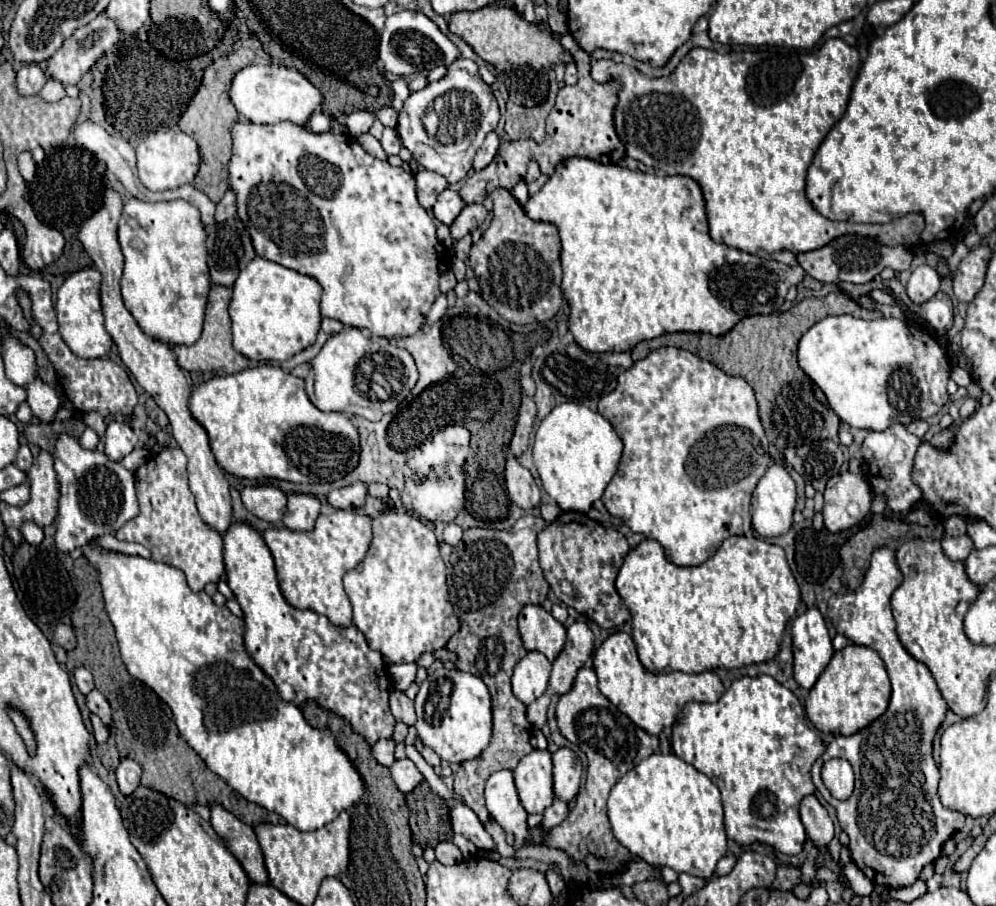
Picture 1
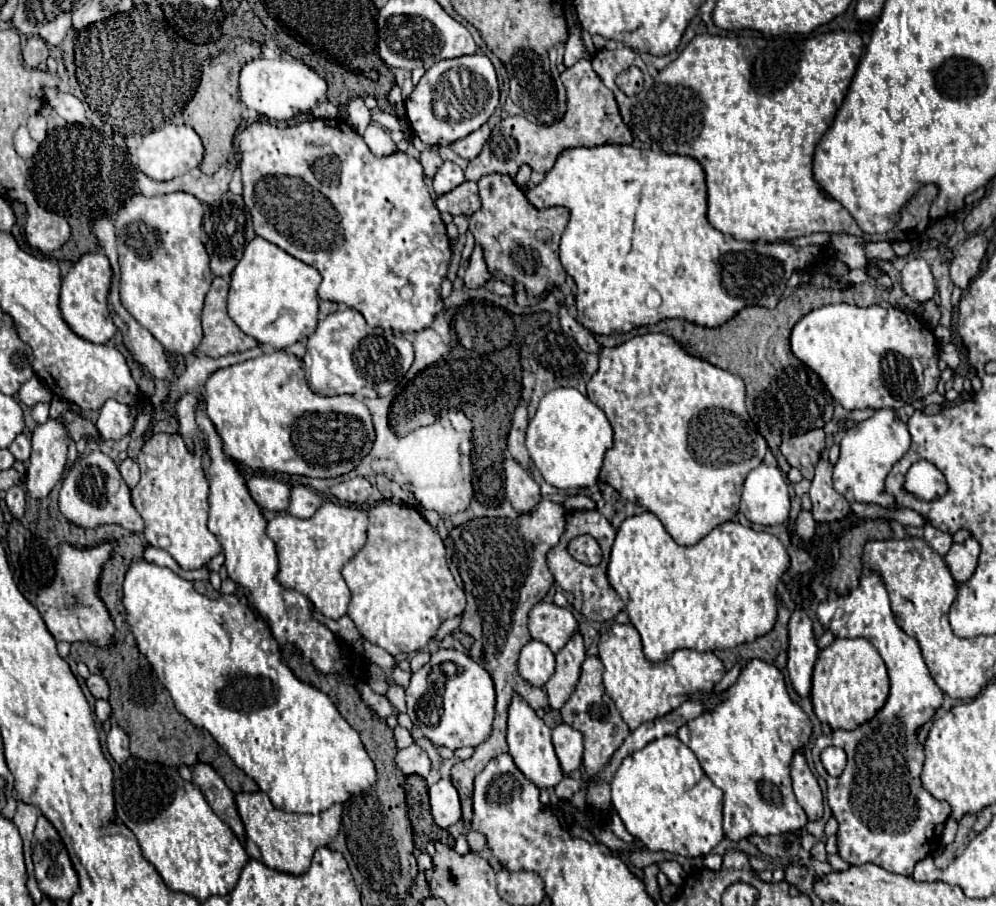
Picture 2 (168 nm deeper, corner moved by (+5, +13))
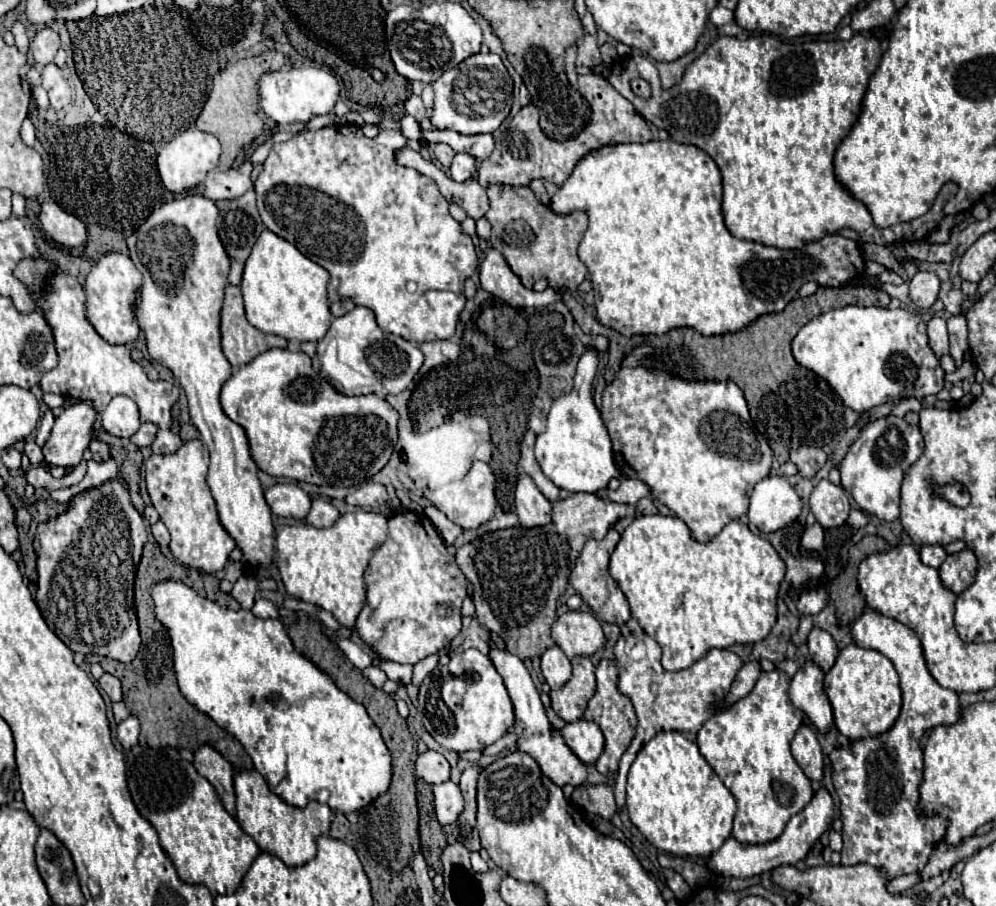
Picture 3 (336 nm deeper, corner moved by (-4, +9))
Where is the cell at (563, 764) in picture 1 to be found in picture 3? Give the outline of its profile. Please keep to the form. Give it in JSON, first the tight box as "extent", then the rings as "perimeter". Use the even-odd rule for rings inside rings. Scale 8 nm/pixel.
{"extent":[561,719,603,765],"perimeter":[[[579,719],[573,723],[567,723],[561,729],[561,735],[565,739],[565,743],[571,747],[571,751],[585,763],[591,765],[599,759],[599,755],[603,753],[603,733],[599,729],[597,723],[587,721],[587,719]]]}

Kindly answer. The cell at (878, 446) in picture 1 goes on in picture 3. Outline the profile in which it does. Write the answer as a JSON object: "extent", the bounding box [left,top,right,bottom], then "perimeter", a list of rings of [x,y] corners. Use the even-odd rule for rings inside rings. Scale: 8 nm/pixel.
{"extent":[839,415,923,521],"perimeter":[[[889,415],[865,427],[859,439],[849,447],[839,471],[841,485],[853,495],[861,511],[877,517],[879,521],[895,521],[899,517],[899,489],[907,469],[923,453],[923,437],[919,427],[909,425],[905,419]]]}

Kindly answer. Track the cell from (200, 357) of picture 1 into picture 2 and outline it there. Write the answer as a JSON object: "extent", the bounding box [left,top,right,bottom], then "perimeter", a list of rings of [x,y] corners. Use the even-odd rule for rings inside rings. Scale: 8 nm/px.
{"extent":[196,277,258,357],"perimeter":[[[214,277],[202,311],[204,339],[196,349],[198,355],[222,357],[258,345],[256,339],[242,333],[240,327],[228,317],[226,299],[228,299],[228,281],[222,277]]]}

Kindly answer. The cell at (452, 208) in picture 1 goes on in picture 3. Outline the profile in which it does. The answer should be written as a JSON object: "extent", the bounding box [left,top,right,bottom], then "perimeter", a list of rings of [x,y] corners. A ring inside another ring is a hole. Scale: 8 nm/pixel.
{"extent":[451,153,477,181],"perimeter":[[[457,153],[453,157],[453,163],[451,163],[451,179],[455,181],[467,181],[473,177],[477,169],[477,163],[475,163],[475,157],[469,155],[469,153]]]}

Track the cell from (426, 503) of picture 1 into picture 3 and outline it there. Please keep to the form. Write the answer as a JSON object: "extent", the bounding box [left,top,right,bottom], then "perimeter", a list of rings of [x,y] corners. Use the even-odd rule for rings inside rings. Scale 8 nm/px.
{"extent":[425,461,497,529],"perimeter":[[[473,461],[473,467],[469,469],[469,473],[459,479],[459,481],[451,481],[443,487],[437,489],[427,489],[425,497],[437,507],[441,509],[453,523],[461,525],[463,529],[477,529],[479,525],[487,523],[493,517],[493,511],[497,507],[497,499],[495,499],[495,475],[491,473],[491,467],[483,461]]]}

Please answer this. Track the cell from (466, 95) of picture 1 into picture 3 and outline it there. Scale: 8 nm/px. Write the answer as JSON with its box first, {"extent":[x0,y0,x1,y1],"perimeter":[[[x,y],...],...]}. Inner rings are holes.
{"extent":[431,53,513,135],"perimeter":[[[475,53],[431,83],[435,107],[431,123],[435,129],[453,129],[463,135],[493,133],[509,115],[513,79],[497,53]]]}

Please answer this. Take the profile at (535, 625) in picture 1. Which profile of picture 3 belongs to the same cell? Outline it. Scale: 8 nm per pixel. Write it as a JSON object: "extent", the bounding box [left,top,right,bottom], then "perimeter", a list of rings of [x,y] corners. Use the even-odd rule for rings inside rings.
{"extent":[551,611,607,659],"perimeter":[[[567,611],[557,617],[551,627],[551,637],[569,659],[577,655],[591,657],[595,651],[603,649],[607,641],[601,621],[587,611]]]}

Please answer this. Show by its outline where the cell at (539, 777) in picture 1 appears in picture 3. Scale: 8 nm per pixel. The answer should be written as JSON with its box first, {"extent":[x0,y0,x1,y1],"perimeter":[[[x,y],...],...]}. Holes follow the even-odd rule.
{"extent":[487,641,587,787],"perimeter":[[[487,641],[489,643],[489,657],[491,661],[495,663],[499,675],[503,677],[505,681],[505,687],[509,691],[509,697],[513,701],[513,707],[515,707],[515,725],[513,725],[513,731],[519,735],[519,741],[517,741],[517,747],[525,753],[529,753],[541,767],[541,771],[559,787],[571,783],[573,787],[579,787],[585,783],[587,779],[587,765],[583,765],[583,761],[579,761],[579,757],[575,757],[575,753],[567,747],[567,743],[563,741],[561,733],[557,729],[551,727],[547,715],[545,715],[545,707],[539,699],[539,691],[525,667],[525,663],[515,657],[513,653],[507,653],[505,649],[499,649],[493,641]]]}

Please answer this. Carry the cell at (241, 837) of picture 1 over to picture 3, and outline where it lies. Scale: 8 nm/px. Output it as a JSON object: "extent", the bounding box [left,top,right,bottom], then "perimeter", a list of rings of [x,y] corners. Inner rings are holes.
{"extent":[193,745,235,815],"perimeter":[[[203,745],[193,755],[193,765],[199,775],[207,777],[217,789],[227,813],[235,815],[235,791],[233,791],[233,767],[211,745]]]}

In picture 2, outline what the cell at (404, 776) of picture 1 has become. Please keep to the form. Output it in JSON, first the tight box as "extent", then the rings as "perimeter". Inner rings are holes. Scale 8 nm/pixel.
{"extent":[396,743,430,777],"perimeter":[[[412,743],[410,747],[398,751],[396,755],[396,765],[404,775],[422,775],[426,777],[430,773],[430,759],[428,755],[416,745]]]}

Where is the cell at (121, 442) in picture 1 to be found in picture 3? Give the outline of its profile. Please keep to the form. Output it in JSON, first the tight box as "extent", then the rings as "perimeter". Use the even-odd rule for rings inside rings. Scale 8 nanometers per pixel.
{"extent":[101,395,139,437],"perimeter":[[[115,395],[105,407],[101,423],[105,431],[115,437],[131,437],[139,429],[137,405],[125,395]]]}

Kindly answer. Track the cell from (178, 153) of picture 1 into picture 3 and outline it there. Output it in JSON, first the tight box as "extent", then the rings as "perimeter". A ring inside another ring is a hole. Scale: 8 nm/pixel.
{"extent":[157,131,221,195],"perimeter":[[[185,131],[175,139],[167,141],[163,147],[159,147],[157,167],[159,167],[161,181],[171,193],[181,195],[183,191],[199,185],[199,181],[205,181],[207,173],[217,167],[219,155],[221,155],[221,145],[215,135],[203,131]]]}

